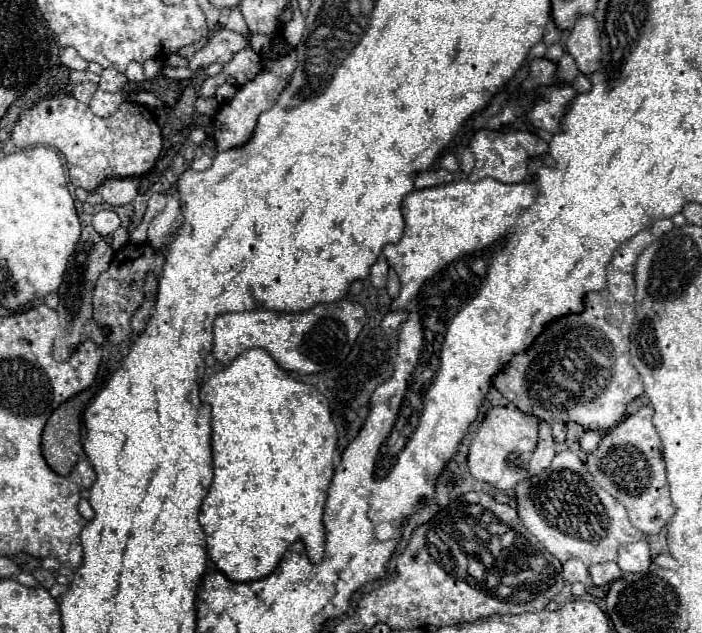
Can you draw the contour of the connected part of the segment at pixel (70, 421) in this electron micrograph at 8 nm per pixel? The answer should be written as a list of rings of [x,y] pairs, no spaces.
[[[85,391],[73,395],[61,407],[57,407],[43,431],[43,457],[57,475],[73,471],[79,459],[79,433],[81,433],[81,409],[85,407]]]

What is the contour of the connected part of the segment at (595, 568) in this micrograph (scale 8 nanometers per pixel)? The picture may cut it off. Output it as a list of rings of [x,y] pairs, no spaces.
[[[597,563],[589,567],[589,575],[591,575],[593,585],[605,585],[621,577],[621,569],[617,567],[617,563]]]

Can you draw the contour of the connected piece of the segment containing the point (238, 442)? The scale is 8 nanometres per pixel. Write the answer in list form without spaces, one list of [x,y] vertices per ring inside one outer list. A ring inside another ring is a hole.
[[[245,349],[233,363],[229,363],[223,371],[215,373],[201,387],[201,399],[207,405],[211,405],[211,411],[213,411],[213,473],[215,473],[215,479],[213,479],[211,489],[209,489],[209,495],[203,501],[201,515],[199,515],[199,523],[203,525],[203,529],[207,533],[207,555],[209,555],[209,559],[231,581],[253,581],[253,579],[269,575],[277,567],[277,563],[281,561],[287,547],[295,541],[301,541],[309,559],[313,563],[319,563],[325,555],[325,529],[323,529],[321,517],[323,517],[323,507],[325,507],[325,501],[327,501],[327,489],[329,489],[329,483],[331,483],[333,471],[335,471],[333,453],[337,451],[337,429],[335,429],[331,419],[328,400],[315,387],[289,377],[277,365],[273,355],[267,353],[265,349]]]

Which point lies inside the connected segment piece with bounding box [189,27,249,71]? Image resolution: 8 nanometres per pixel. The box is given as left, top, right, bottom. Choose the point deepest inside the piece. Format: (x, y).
(224, 44)

